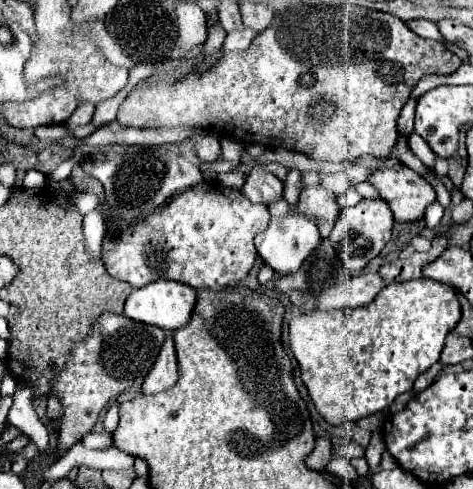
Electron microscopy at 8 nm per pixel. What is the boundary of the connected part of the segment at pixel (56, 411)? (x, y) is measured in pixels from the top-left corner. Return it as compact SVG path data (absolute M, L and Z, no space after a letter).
M48 395L48 409L46 409L46 415L50 421L58 419L62 415L62 405L60 405L60 399L56 395Z

